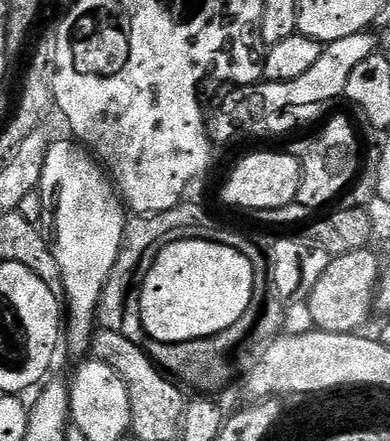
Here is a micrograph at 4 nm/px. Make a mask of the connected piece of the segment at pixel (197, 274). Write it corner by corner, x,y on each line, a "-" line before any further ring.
203,238
176,240
173,244
167,244
159,249
161,252
157,254
144,285
138,291
145,337
160,344
192,344
207,341
204,340
207,336
216,336
219,332
234,327
247,314
248,307
252,304
252,295
257,291
254,286
254,270
248,259
230,246

